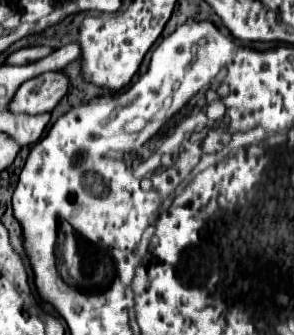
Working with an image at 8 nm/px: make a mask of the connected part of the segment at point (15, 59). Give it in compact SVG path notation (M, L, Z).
M23 47L15 53L11 53L5 63L9 65L27 65L27 63L33 63L33 61L39 61L41 57L47 57L53 49L51 47Z

